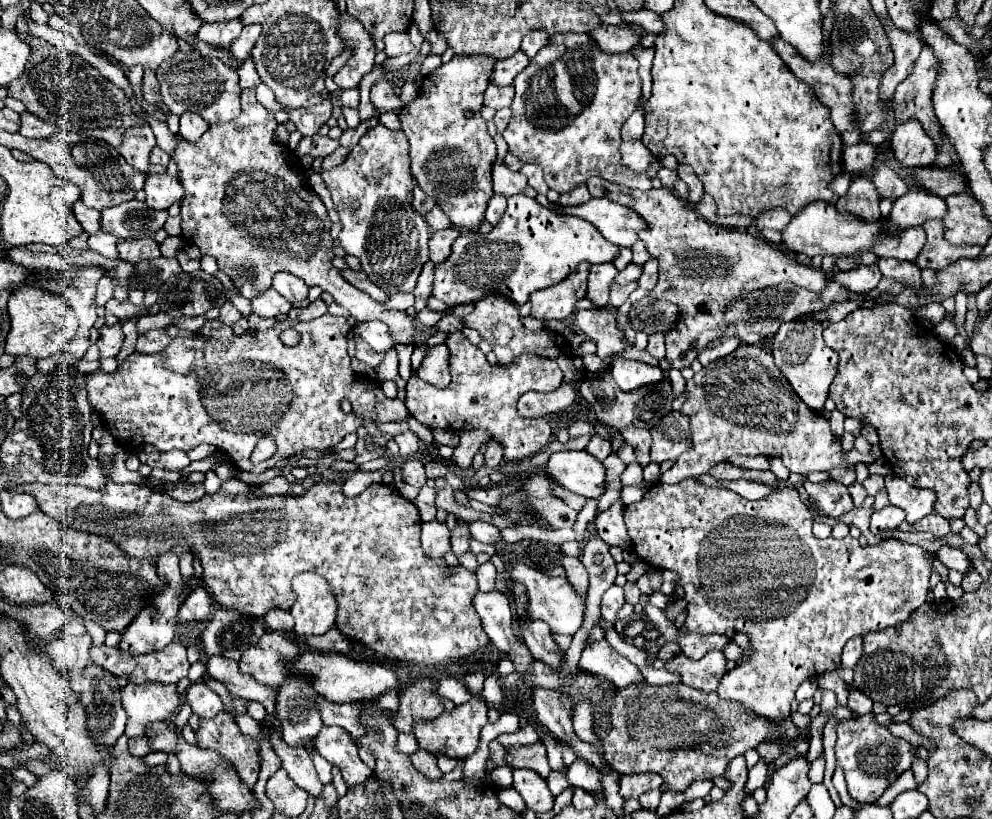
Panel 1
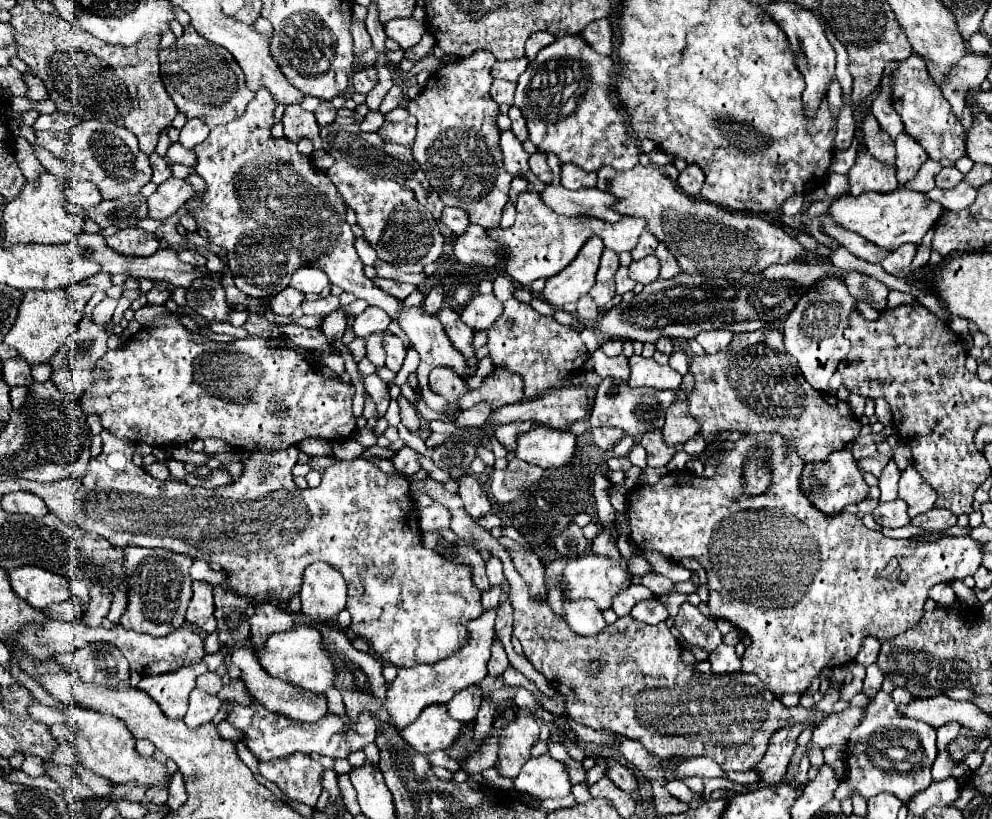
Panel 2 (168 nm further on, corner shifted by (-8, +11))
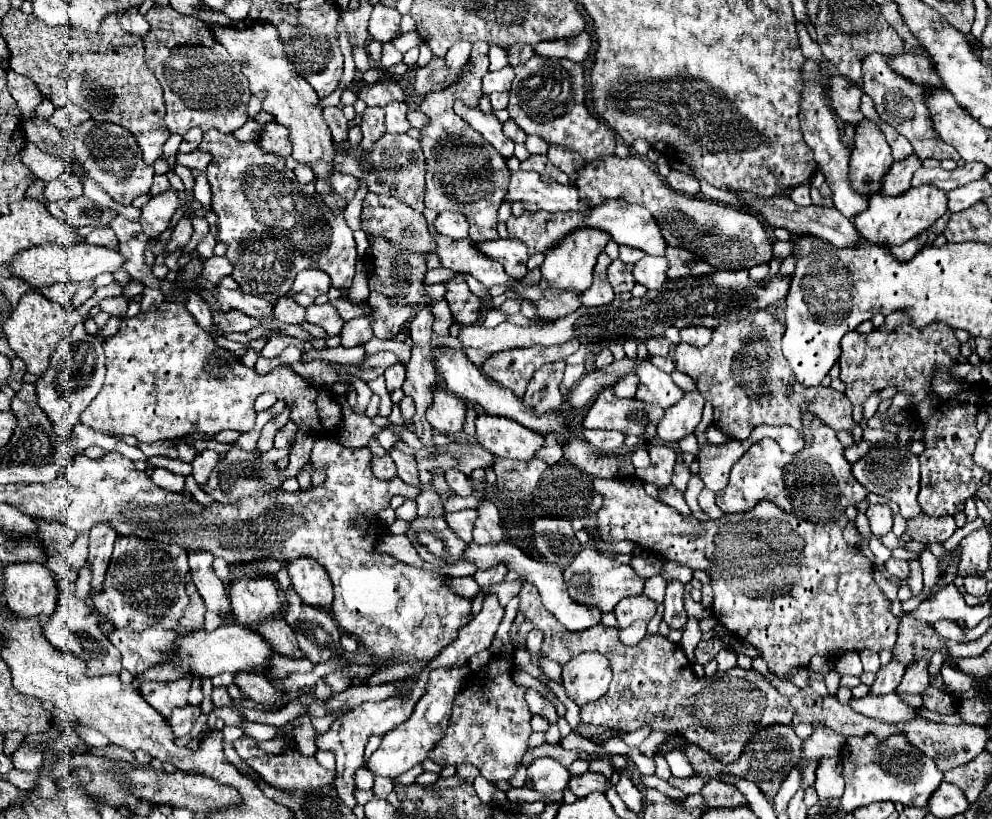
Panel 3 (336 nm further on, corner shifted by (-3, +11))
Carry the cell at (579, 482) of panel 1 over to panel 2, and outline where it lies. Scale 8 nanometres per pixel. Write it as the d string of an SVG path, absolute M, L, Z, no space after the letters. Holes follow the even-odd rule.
M536 425L518 435L516 443L516 457L542 469L568 465L578 455L576 437L570 431L548 429L546 425Z

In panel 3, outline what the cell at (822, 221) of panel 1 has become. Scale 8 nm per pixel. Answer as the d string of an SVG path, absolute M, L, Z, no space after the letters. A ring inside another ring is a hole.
M921 185L921 187L911 187L899 197L887 197L881 193L871 195L869 199L869 209L853 217L853 225L857 231L869 239L871 243L885 243L889 247L901 245L909 241L911 237L917 237L921 231L929 229L943 213L947 211L947 195L941 189Z

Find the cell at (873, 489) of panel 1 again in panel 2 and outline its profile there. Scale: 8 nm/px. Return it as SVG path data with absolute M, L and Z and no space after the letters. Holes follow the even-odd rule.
M874 453L872 457L866 457L866 459L860 459L858 465L864 469L864 471L870 471L874 477L880 477L882 475L882 469L886 467L886 463L890 461L890 455L880 455L880 453Z

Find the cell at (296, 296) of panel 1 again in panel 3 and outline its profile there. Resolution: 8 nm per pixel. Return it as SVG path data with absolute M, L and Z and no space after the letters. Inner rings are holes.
M305 269L295 277L293 293L307 293L311 297L319 297L327 293L331 287L331 279L321 269Z

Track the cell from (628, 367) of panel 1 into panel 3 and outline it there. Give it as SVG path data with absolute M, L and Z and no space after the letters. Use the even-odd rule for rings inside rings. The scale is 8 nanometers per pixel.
M641 361L637 365L637 377L641 379L641 385L637 391L637 399L641 401L669 409L683 397L683 391L673 383L671 375L653 367L649 361Z

